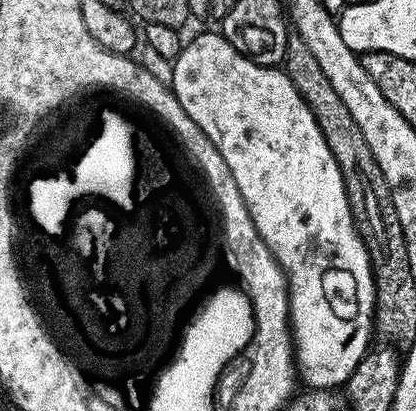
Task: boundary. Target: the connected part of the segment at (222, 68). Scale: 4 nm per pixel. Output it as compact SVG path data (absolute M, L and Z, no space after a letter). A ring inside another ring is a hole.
M220 32L199 34L190 45L188 42L182 48L181 54L172 64L174 69L174 81L171 86L173 94L179 99L183 111L187 111L187 115L191 115L195 123L199 123L203 135L207 135L207 139L215 143L227 167L231 167L231 175L235 175L235 183L239 183L239 195L243 195L243 203L247 203L263 243L267 243L267 247L273 252L274 259L280 263L281 270L285 272L285 279L289 282L289 323L293 334L295 360L300 380L304 384L306 381L309 389L336 390L344 386L349 376L355 371L355 367L359 367L366 353L370 352L369 340L374 340L375 337L373 306L377 304L377 289L373 286L373 268L369 262L369 252L363 239L357 234L357 226L353 223L353 212L349 206L343 175L339 171L339 163L335 163L335 155L331 155L331 147L327 147L327 139L323 139L323 131L319 131L319 123L315 121L315 115L307 107L301 93L295 91L288 73L277 67L257 65L251 59L247 59L242 53L235 51L235 47L231 47L229 40L221 36Z

